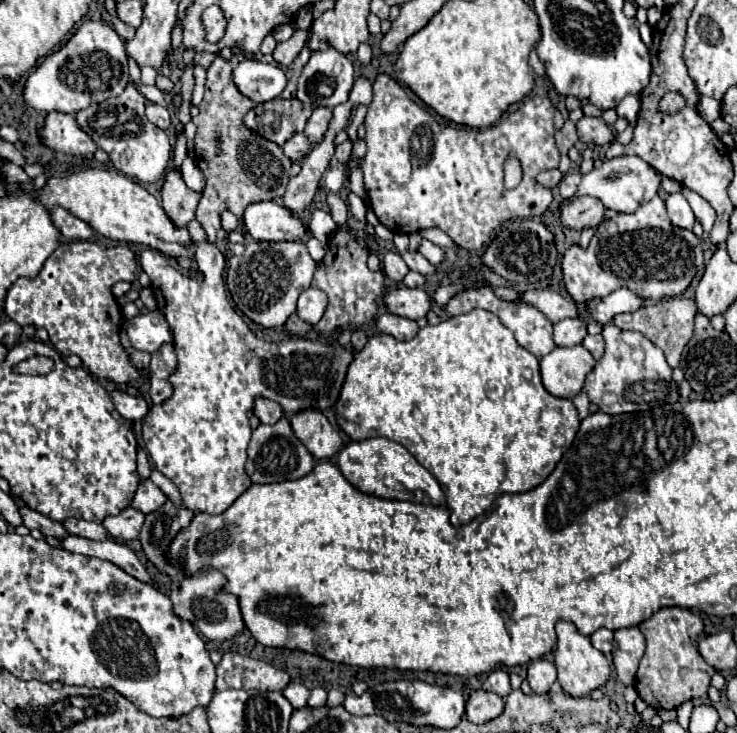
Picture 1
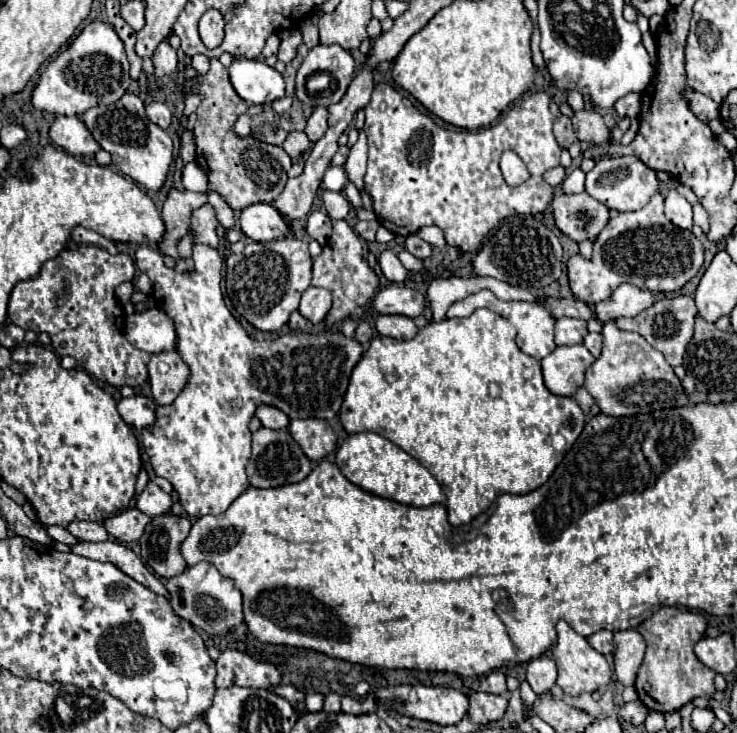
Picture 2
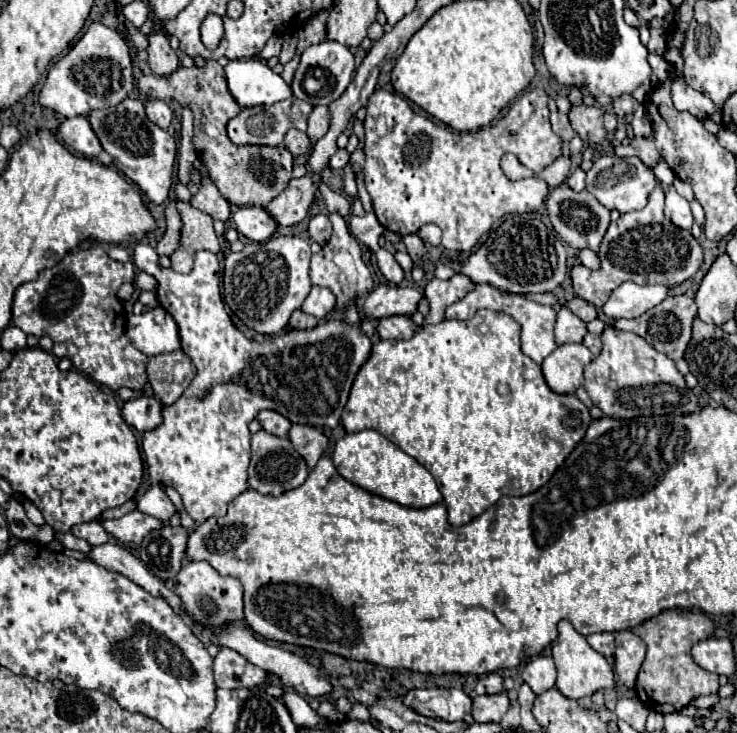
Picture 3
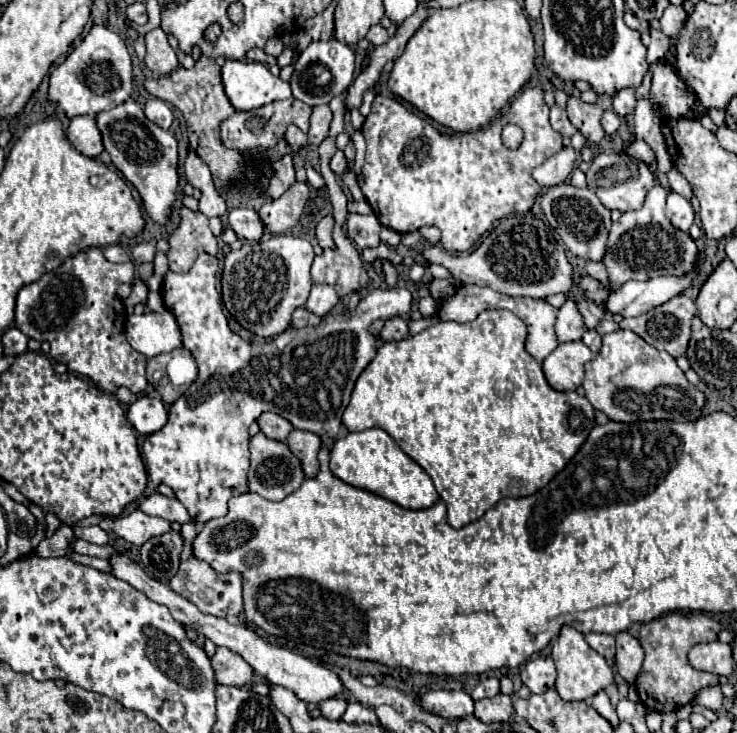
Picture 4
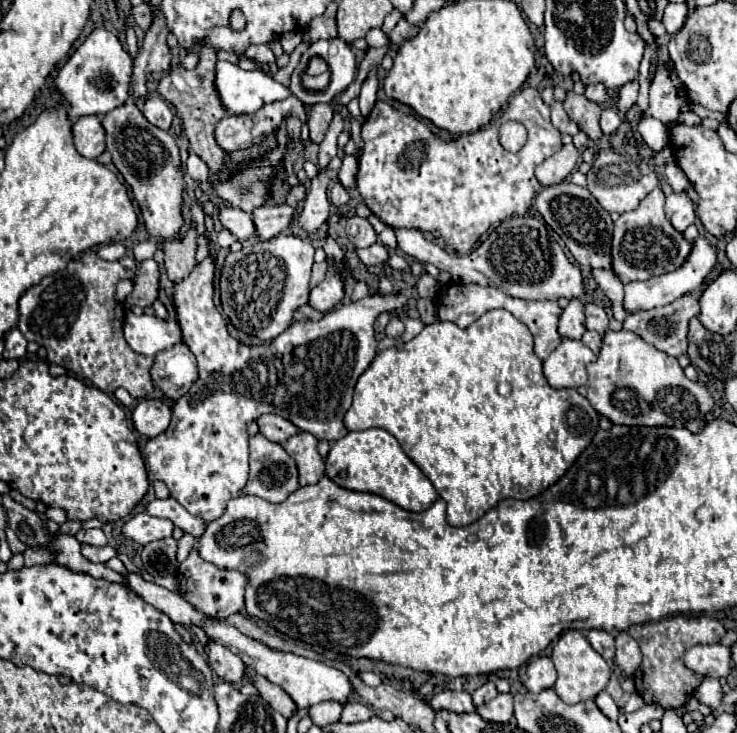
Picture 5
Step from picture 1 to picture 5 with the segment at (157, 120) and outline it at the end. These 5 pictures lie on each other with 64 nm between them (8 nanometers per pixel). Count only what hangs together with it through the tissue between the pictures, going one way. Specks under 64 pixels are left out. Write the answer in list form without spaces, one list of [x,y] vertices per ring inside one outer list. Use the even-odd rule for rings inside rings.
[[[160,96],[146,98],[142,112],[148,122],[152,122],[154,126],[158,126],[162,130],[168,130],[172,126],[172,112],[170,112],[166,100],[162,100]]]

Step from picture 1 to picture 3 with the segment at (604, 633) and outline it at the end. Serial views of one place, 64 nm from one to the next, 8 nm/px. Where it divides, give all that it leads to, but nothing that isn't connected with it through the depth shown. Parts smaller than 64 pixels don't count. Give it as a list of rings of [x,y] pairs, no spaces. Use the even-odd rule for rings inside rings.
[[[612,632],[590,634],[590,636],[586,636],[586,640],[596,652],[600,652],[604,656],[614,656],[614,634]]]

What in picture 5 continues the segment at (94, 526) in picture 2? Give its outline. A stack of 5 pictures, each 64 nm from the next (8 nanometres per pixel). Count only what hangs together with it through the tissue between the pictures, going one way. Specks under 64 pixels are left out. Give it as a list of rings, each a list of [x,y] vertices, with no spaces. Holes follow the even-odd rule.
[[[82,528],[78,534],[76,534],[76,540],[80,542],[86,542],[86,544],[92,544],[92,546],[106,546],[106,536],[100,528]]]

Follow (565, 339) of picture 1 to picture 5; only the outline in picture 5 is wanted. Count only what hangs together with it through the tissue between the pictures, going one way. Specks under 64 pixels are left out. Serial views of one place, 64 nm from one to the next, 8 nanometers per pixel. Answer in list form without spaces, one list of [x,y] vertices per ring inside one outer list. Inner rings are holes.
[[[570,300],[570,304],[562,310],[558,332],[562,338],[576,338],[576,340],[582,338],[586,326],[584,326],[584,304],[580,300]]]

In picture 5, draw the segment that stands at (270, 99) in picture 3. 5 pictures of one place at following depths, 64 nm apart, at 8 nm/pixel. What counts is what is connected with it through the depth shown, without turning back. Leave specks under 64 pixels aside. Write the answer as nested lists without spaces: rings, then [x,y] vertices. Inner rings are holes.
[[[226,60],[216,64],[216,88],[228,114],[252,114],[264,104],[290,96],[288,86],[276,82],[262,68],[242,70]]]

